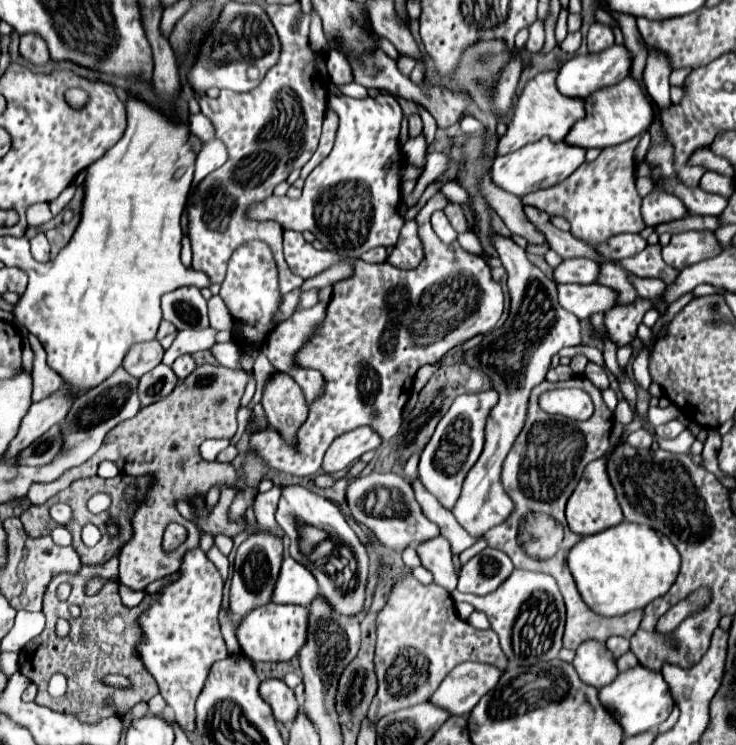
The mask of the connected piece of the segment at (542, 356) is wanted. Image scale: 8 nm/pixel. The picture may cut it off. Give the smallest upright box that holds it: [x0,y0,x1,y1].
[453,236,581,538]

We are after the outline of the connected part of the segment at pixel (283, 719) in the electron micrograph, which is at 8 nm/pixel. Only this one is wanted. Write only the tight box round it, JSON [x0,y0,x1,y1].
[259,680,299,724]

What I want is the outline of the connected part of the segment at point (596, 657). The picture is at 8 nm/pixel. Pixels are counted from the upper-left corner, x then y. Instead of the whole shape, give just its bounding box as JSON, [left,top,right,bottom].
[573,640,619,688]

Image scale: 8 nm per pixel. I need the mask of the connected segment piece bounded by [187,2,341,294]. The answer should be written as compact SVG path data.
M299 2L291 6L271 4L265 10L275 30L279 32L283 44L281 58L265 74L263 82L251 92L239 94L221 90L217 98L203 96L201 114L213 122L215 136L225 144L229 160L219 170L207 174L191 194L187 202L187 226L193 248L193 270L201 270L209 274L211 282L221 284L225 278L227 262L235 248L251 240L261 240L273 252L279 272L279 290L281 294L287 294L299 288L303 278L317 276L319 272L337 264L341 258L329 250L315 250L309 242L303 240L300 232L285 230L283 235L283 228L277 222L259 222L247 218L249 206L269 198L273 188L283 182L291 170L303 168L313 156L321 138L323 112L327 102L327 86L321 84L317 76L305 76L301 70L293 70L291 62L291 42L309 42L309 16L301 12Z

